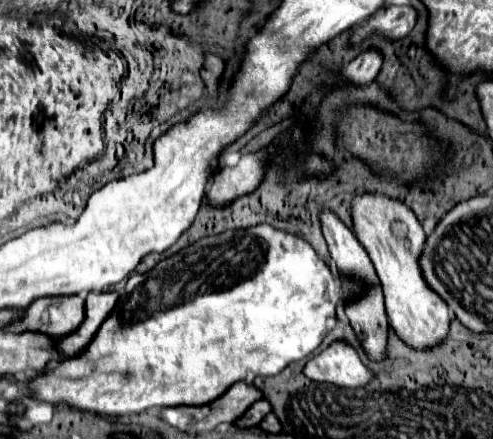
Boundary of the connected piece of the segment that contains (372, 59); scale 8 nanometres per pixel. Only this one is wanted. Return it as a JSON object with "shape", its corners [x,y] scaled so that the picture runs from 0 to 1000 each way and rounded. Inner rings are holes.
{"shape":[[[738,114],[734,123],[726,123],[698,159],[698,178],[714,182],[714,187],[726,187],[726,191],[746,191],[763,178],[763,169],[771,164],[775,155],[775,118],[771,114]]]}

